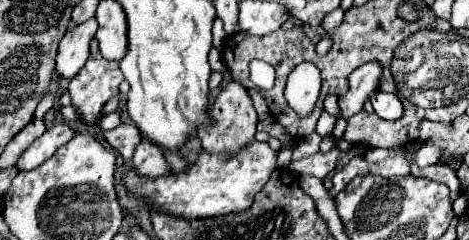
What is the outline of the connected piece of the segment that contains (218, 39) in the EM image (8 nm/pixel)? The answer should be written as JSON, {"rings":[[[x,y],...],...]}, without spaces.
{"rings":[[[216,17],[213,28],[212,28],[212,35],[213,35],[213,45],[216,48],[222,48],[225,41],[226,37],[228,36],[227,33],[225,33],[223,22],[221,19]]]}

